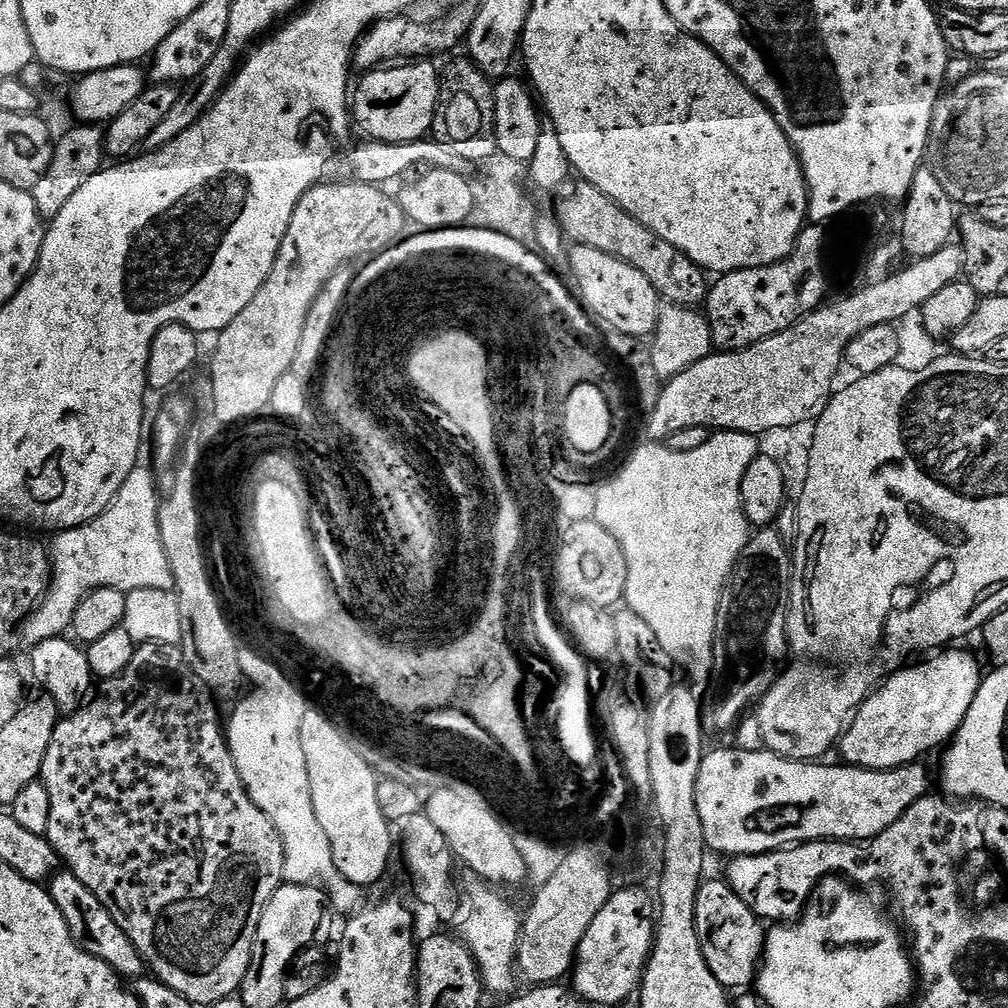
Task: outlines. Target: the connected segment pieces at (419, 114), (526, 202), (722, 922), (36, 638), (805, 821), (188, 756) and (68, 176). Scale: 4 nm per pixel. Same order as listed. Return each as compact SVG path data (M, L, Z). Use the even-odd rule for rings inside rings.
M400 62L395 66L381 66L363 73L360 85L354 88L354 120L365 137L387 144L425 139L431 133L432 120L436 117L436 103L440 93L438 68L432 62Z
M497 154L485 161L483 168L484 173L472 180L474 210L470 210L467 227L497 232L522 246L535 249L538 213L528 197L529 189L524 181L526 172L521 161Z
M705 879L700 885L696 895L696 929L698 930L698 942L702 946L702 954L706 958L706 966L710 966L710 974L718 978L718 982L726 990L732 988L744 988L753 983L757 971L762 963L764 954L765 925L759 916L754 915L750 906L738 898L738 894L729 886L727 879Z
M137 466L126 478L122 490L112 499L112 504L98 518L86 522L77 528L71 528L59 533L56 540L50 544L52 557L52 582L47 593L38 605L38 610L32 612L22 625L22 640L28 646L35 646L44 640L55 636L64 636L71 629L74 610L78 610L78 602L85 592L93 592L95 588L116 588L125 594L139 588L175 589L176 579L170 570L170 562L166 558L166 550L162 546L160 533L159 510L162 492L156 489L157 473L151 467Z
M716 748L704 753L696 801L713 853L725 852L731 858L766 854L807 840L867 842L894 826L907 808L930 792L928 772L920 762L876 772L839 763L787 760L777 752L759 751Z
M142 644L130 658L130 666L109 680L100 680L98 687L75 712L65 715L60 725L54 730L54 738L50 738L50 750L46 750L46 762L42 762L40 778L50 794L50 826L48 841L57 857L66 863L67 871L74 873L78 882L86 886L102 902L105 910L112 915L114 922L122 926L122 934L134 942L138 954L150 969L155 979L162 981L170 990L182 994L193 1006L210 1006L214 1002L222 1002L228 996L239 993L242 982L246 978L246 970L250 966L254 938L258 934L258 922L262 918L262 910L270 902L270 898L284 878L284 847L282 838L254 806L250 794L244 789L242 778L238 774L238 766L228 749L225 729L220 726L220 712L217 701L205 688L184 656L183 647L175 644Z
M77 123L75 127L61 136L59 133L58 139L52 145L52 157L50 166L46 166L46 174L42 174L42 178L38 178L38 182L30 190L34 206L38 206L38 214L45 222L58 218L58 213L68 205L70 198L74 198L76 191L84 183L90 182L90 178L101 172L106 164L105 129L82 123Z

